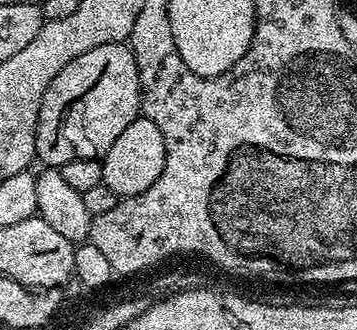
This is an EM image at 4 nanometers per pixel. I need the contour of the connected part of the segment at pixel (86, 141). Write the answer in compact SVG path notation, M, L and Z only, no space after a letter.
M110 43L97 45L97 49L89 49L89 53L81 53L74 61L69 61L57 77L45 89L43 100L39 106L39 124L35 127L35 154L38 162L43 162L51 169L65 165L65 161L78 159L102 159L109 153L113 141L129 129L135 119L140 118L139 106L139 74L137 61L133 57L127 43Z

